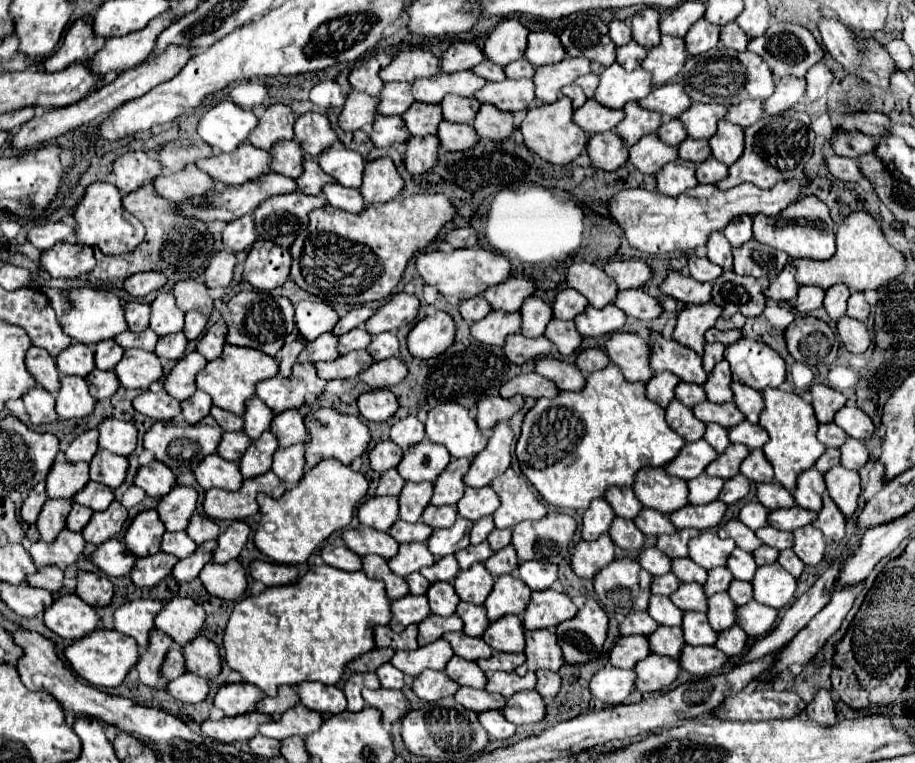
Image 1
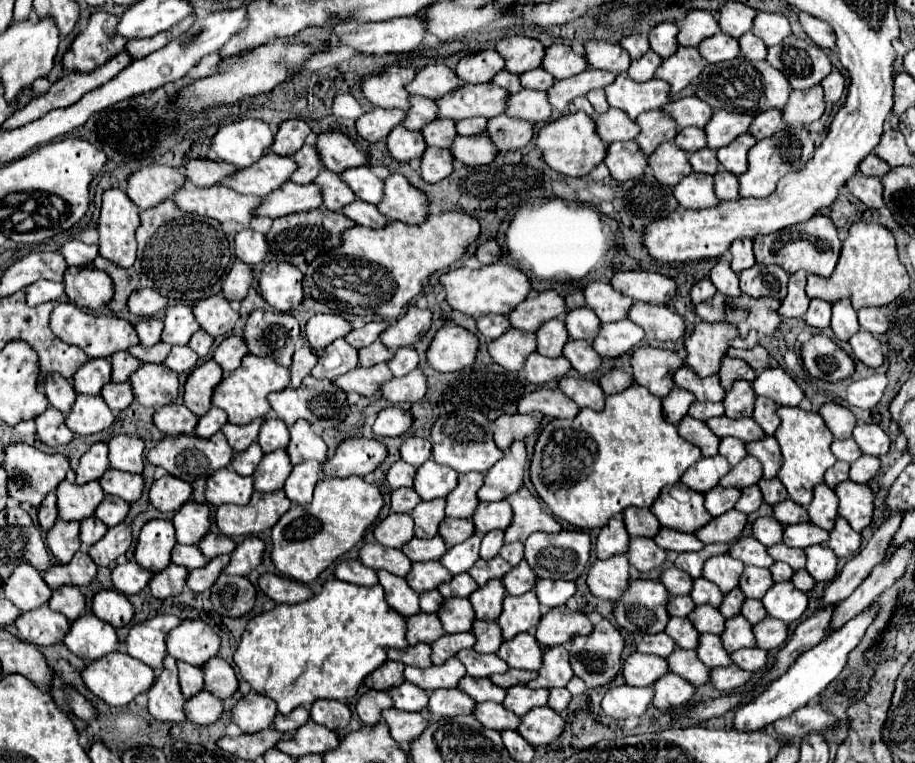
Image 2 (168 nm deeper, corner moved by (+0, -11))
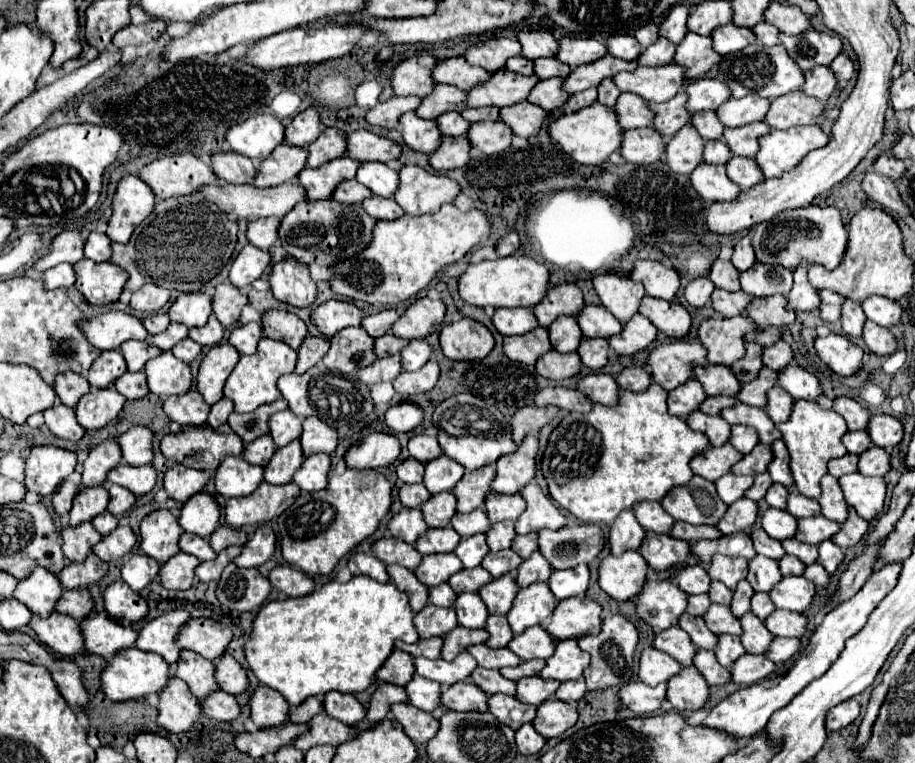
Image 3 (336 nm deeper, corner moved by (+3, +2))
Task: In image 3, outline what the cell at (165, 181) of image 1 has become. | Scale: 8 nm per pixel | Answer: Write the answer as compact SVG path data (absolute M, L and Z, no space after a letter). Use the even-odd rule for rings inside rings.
M288 182L284 186L274 186L274 188L256 188L252 184L248 184L248 186L236 186L236 184L216 186L216 184L208 184L208 186L202 186L198 190L198 194L202 194L206 200L214 202L228 216L244 218L244 220L256 220L256 218L266 218L266 216L284 218L284 214L288 214L298 202L302 202L306 198L304 188L298 186L298 184L292 184L292 182Z

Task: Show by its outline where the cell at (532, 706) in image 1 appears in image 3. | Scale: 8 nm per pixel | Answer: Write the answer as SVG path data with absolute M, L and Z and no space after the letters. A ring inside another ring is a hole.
M548 700L536 708L536 718L532 722L534 730L544 738L560 736L564 730L574 726L578 720L576 706L562 700Z

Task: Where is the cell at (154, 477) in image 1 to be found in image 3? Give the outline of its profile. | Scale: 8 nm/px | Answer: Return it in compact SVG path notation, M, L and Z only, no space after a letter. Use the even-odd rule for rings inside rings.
M174 464L164 472L164 490L168 492L170 498L174 500L188 500L192 494L200 492L208 482L208 474L186 468L182 464Z

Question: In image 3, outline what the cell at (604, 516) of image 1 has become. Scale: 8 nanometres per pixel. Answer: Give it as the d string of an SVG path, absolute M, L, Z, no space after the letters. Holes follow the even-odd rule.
M624 510L624 514L620 514L620 518L616 518L616 522L612 522L610 526L610 536L608 536L610 552L618 556L626 550L638 550L642 538L644 538L644 528L638 524L632 510Z

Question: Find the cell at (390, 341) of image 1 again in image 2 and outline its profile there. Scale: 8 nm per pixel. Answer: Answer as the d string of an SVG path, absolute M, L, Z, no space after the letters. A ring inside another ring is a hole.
M401 347L397 353L395 353L395 359L391 359L391 363L387 363L393 371L395 377L403 377L407 373L411 373L413 369L417 369L419 365L419 355L413 347Z

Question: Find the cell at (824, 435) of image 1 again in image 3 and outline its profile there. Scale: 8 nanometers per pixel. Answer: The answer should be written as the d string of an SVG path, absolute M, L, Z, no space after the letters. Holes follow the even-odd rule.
M856 430L856 432L846 432L844 434L844 440L842 444L846 446L848 452L852 454L862 454L864 450L868 450L872 446L870 438L868 438L868 432L866 430Z

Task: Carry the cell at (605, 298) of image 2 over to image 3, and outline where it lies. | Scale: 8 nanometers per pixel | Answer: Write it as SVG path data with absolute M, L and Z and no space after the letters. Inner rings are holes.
M598 274L592 278L594 290L600 296L606 310L610 310L620 322L626 322L638 312L638 304L644 296L644 286L634 284L618 274Z

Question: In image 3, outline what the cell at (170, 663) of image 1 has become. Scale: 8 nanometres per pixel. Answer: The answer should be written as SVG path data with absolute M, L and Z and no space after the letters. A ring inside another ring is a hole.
M182 650L178 658L176 676L182 678L196 698L204 698L206 694L218 690L214 678L214 664L192 650Z

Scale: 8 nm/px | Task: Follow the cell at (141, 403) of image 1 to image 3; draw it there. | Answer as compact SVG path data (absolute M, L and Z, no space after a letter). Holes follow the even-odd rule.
M190 390L188 394L166 398L164 412L170 420L182 426L200 426L206 422L210 406L204 402L204 398L196 390Z

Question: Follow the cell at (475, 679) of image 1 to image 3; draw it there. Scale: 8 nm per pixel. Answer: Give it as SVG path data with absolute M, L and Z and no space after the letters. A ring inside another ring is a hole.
M478 666L474 672L472 672L472 678L470 678L480 690L484 690L486 694L514 694L516 692L516 682L512 680L506 680L498 670L488 670L488 668L482 668Z

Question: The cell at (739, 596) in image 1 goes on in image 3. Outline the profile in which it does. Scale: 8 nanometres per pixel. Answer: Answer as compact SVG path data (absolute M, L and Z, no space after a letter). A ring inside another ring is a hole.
M756 592L756 594L752 596L752 612L754 612L760 620L764 620L774 608L776 608L776 606L772 604L772 600L770 600L768 594Z

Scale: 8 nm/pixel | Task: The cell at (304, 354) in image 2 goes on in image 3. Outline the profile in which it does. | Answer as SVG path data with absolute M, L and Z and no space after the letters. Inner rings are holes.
M310 336L304 338L300 350L298 350L298 362L296 362L296 374L304 374L308 368L316 366L318 360L328 352L330 344L322 336Z

